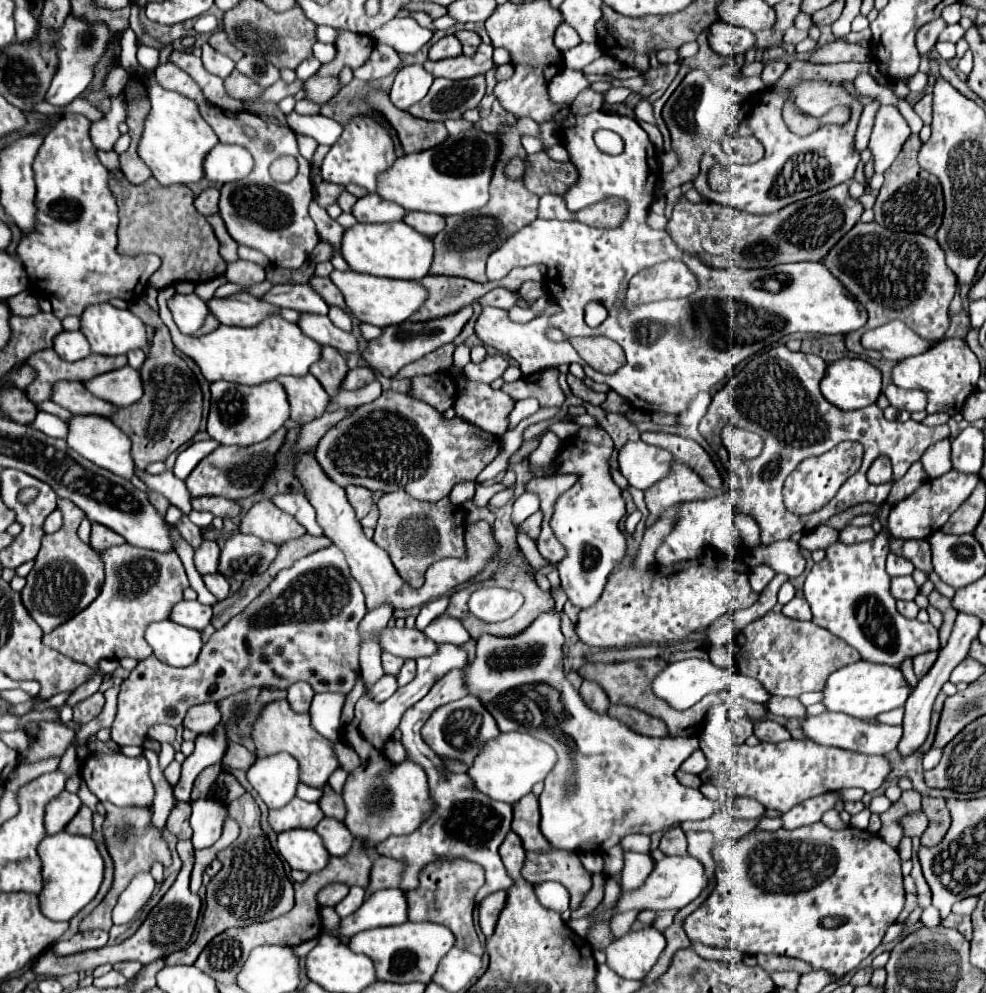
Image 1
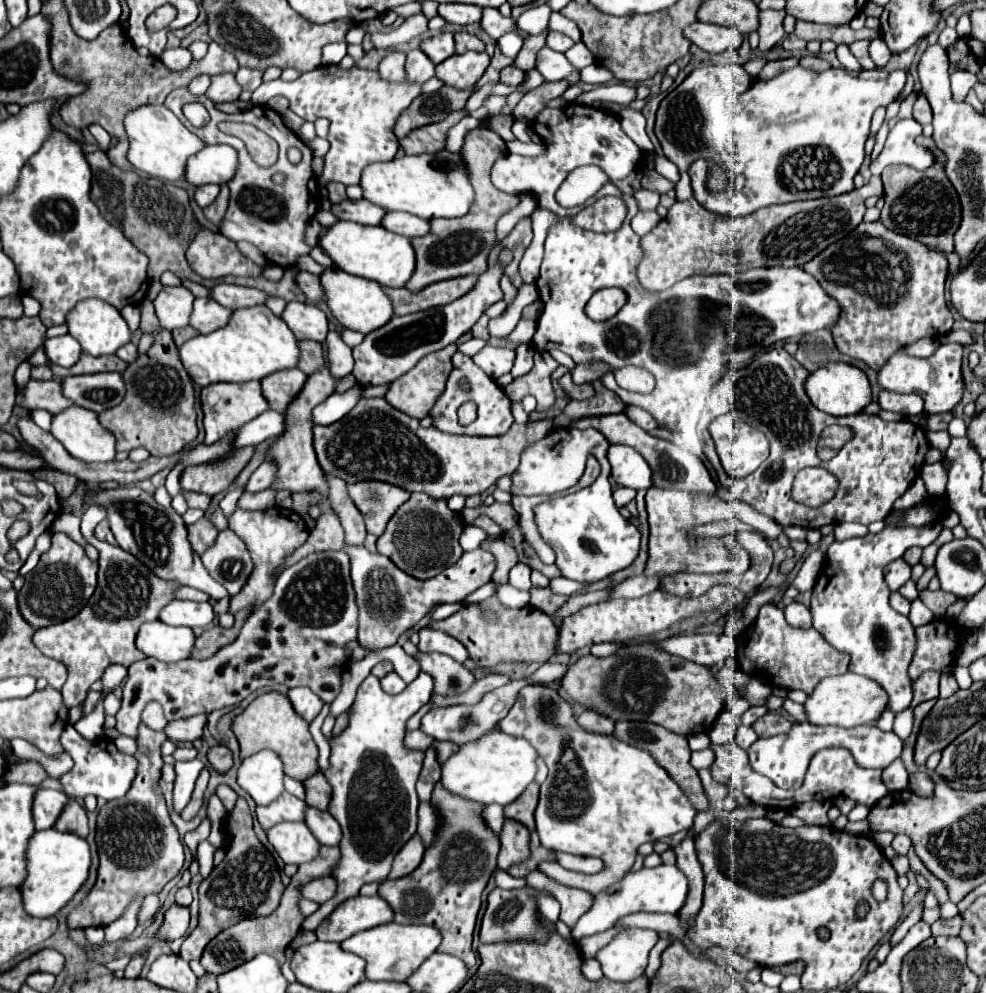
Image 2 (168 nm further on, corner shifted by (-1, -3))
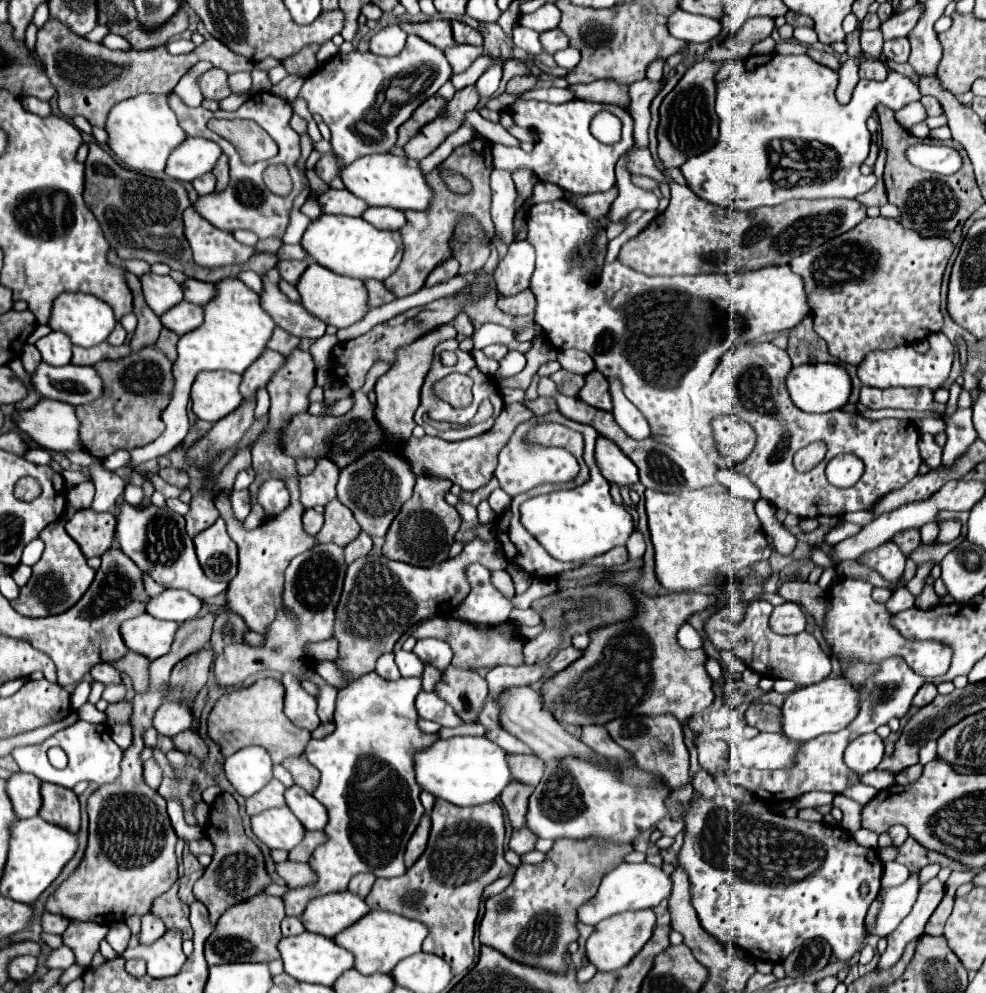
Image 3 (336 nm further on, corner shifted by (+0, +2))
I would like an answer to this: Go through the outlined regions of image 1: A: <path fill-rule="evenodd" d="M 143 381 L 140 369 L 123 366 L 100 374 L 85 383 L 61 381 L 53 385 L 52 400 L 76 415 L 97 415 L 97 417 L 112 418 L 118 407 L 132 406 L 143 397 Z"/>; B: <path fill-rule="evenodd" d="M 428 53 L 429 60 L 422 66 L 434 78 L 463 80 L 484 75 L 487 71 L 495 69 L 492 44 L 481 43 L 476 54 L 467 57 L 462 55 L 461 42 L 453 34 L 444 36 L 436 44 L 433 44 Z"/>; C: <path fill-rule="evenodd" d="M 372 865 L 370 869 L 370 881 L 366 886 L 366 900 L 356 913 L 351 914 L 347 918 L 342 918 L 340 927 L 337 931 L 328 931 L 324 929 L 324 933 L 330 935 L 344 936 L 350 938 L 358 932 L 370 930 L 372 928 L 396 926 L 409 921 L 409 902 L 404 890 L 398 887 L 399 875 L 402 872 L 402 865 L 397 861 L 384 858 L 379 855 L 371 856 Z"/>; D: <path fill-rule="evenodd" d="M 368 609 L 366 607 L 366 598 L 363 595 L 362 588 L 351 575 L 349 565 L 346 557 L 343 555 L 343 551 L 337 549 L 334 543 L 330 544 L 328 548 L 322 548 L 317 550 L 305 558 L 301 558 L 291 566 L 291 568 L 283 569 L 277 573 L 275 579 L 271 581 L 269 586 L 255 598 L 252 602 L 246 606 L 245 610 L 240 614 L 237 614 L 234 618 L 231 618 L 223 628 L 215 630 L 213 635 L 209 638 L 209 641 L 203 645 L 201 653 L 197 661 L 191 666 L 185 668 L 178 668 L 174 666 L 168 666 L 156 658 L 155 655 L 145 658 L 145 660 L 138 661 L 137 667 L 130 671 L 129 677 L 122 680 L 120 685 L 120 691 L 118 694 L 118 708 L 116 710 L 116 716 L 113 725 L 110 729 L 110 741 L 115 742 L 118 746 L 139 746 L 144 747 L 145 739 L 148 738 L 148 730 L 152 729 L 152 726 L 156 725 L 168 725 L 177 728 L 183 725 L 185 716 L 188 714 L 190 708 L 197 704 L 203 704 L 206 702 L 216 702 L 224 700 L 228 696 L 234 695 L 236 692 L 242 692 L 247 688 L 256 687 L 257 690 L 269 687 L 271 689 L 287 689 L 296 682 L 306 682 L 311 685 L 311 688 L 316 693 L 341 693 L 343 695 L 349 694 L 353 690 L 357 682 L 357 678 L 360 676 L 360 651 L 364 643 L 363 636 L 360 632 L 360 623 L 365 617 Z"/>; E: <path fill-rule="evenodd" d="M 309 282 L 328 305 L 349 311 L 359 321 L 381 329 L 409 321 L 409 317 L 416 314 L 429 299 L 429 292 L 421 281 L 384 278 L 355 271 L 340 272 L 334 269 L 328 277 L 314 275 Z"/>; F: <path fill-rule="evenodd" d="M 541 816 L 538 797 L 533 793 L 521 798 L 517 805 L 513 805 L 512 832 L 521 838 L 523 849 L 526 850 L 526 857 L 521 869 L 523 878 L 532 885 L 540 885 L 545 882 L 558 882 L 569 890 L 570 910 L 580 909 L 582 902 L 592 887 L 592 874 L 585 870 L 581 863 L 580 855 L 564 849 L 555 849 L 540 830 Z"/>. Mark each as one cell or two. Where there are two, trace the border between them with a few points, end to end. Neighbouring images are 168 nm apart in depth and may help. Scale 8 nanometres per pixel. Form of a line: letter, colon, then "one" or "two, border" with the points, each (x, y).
A: two, border (84, 383), (94, 395), (107, 399), (118, 406)
B: two, border (461, 55), (445, 58), (429, 60)
C: two, border (398, 887), (378, 889), (366, 897)
D: one
E: two, border (328, 276), (342, 293), (348, 310)
F: two, border (555, 849), (549, 852), (526, 852)

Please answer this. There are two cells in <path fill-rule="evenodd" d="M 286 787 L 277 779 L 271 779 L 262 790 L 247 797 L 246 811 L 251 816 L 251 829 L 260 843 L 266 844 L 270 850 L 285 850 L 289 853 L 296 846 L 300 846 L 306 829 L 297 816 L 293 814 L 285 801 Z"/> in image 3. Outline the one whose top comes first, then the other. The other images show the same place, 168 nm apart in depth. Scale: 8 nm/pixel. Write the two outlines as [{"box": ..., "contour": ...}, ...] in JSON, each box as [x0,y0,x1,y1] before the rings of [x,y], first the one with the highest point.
[{"box":[245,779,286,816],"contour":[[[271,779],[262,790],[247,797],[245,806],[249,816],[257,816],[270,808],[282,808],[286,806],[286,787],[277,779]]]},{"box":[251,805,306,853],"contour":[[[287,805],[252,816],[251,829],[260,843],[266,844],[270,850],[287,853],[300,846],[306,834],[305,826]]]}]

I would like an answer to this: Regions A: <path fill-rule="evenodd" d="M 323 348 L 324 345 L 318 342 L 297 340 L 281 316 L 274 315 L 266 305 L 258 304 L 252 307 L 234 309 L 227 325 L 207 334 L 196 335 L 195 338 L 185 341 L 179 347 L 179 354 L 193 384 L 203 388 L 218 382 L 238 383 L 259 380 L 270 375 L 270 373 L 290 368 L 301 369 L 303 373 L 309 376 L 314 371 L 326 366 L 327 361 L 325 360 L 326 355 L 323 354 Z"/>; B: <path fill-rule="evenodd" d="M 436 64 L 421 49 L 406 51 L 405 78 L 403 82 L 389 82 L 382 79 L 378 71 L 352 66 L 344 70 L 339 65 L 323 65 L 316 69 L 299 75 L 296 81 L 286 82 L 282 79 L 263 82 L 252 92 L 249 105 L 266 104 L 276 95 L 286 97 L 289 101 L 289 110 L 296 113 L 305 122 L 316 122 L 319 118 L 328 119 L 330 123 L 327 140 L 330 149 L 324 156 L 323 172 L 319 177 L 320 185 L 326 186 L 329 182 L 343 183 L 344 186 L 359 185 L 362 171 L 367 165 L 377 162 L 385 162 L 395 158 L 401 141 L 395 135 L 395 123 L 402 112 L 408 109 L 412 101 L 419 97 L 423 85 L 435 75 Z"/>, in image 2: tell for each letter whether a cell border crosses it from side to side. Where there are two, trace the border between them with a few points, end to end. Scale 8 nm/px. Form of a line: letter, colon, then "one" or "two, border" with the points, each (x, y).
A: two, border (297, 340), (296, 345), (299, 351), (297, 367)
B: one

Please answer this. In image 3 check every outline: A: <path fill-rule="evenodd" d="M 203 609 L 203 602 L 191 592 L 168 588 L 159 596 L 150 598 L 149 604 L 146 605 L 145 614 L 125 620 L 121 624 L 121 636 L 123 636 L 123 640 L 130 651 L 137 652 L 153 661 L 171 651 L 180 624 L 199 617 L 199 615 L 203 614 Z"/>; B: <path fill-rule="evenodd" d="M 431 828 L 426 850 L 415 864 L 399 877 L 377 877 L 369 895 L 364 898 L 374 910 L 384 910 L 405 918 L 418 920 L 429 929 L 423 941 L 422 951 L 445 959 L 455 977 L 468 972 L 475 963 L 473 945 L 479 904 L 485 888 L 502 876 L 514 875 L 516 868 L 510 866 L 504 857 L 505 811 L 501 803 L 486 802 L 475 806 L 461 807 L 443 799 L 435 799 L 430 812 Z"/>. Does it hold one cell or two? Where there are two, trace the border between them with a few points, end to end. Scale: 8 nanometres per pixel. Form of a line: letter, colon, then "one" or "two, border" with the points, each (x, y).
A: two, border (146, 613), (160, 619), (175, 621), (179, 625)
B: one

